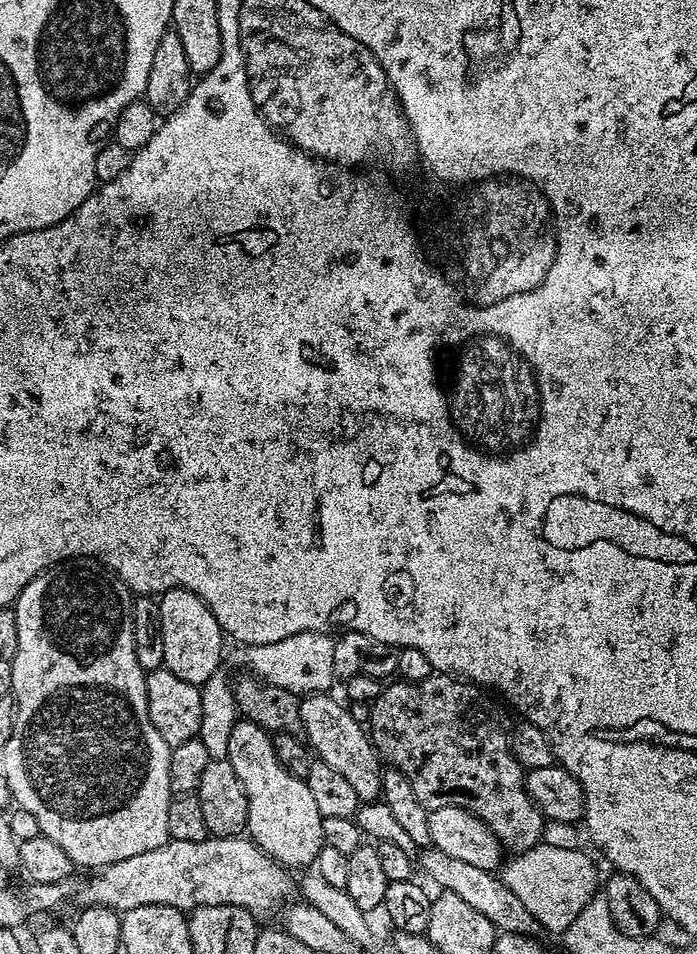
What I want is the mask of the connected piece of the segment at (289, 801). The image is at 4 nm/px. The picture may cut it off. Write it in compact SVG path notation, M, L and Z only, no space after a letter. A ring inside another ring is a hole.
M237 719L230 730L228 761L242 782L248 799L247 835L253 844L285 869L315 865L318 854L324 849L322 822L324 815L318 810L310 794L307 780L300 780L274 754L269 732L247 719Z

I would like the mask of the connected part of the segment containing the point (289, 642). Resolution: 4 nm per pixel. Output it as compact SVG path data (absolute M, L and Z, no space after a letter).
M303 632L262 646L250 644L243 649L248 667L245 669L265 685L273 684L295 694L327 693L338 680L334 670L335 645L335 639L326 632Z

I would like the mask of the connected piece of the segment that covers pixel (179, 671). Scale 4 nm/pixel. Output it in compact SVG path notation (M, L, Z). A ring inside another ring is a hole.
M172 588L159 597L160 617L162 618L162 658L164 667L170 670L182 682L197 686L204 685L208 679L217 675L220 669L220 655L224 652L226 637L214 614L194 594L185 588Z

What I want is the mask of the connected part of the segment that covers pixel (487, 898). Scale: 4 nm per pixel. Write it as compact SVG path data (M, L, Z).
M431 846L425 847L419 853L418 868L419 871L421 868L441 891L456 894L465 903L469 903L474 910L481 911L486 918L490 919L497 931L524 935L533 935L537 931L538 925L532 914L514 895L514 892L505 886L499 875L486 870L478 870L478 866L470 866L470 862L450 858L450 854L442 854L442 850Z

